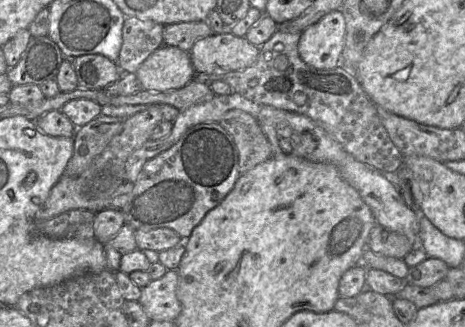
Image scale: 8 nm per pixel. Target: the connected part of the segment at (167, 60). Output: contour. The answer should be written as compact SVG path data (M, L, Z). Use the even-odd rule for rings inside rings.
M169 45L156 49L135 73L144 90L159 92L182 88L197 74L189 52Z

